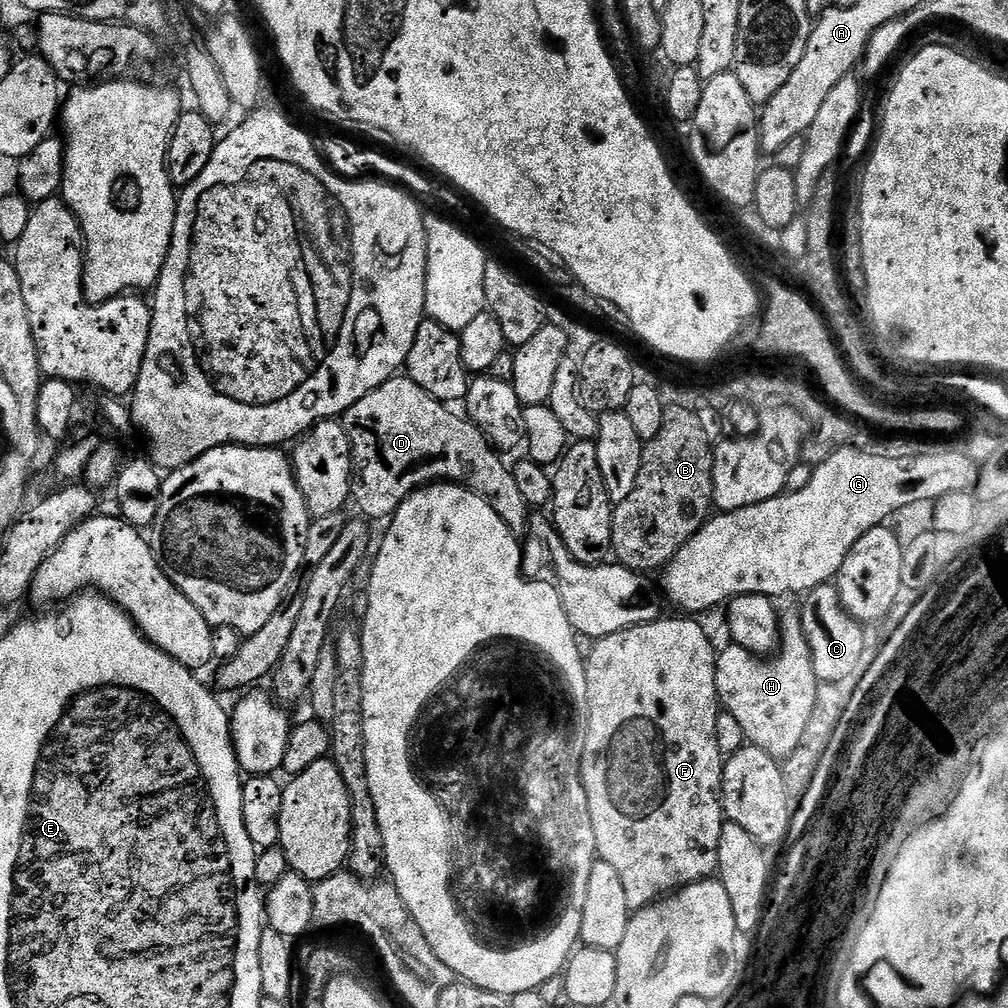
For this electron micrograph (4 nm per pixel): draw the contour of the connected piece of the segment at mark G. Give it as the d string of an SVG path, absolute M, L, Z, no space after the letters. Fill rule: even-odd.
M948 446L941 447L941 450L938 454L925 454L923 458L882 458L880 454L870 454L869 452L864 452L861 448L843 448L842 450L838 450L837 452L831 453L828 459L821 460L819 464L815 465L814 471L812 473L812 477L810 478L810 486L806 486L802 490L798 490L797 492L785 491L783 494L775 496L774 498L770 498L766 502L762 502L761 504L754 506L746 506L744 509L734 510L733 512L725 512L721 511L719 514L713 515L711 518L707 520L702 526L702 530L698 530L698 534L694 534L694 538L690 538L690 542L686 542L686 546L682 546L682 550L678 550L678 554L675 556L672 561L668 563L668 565L663 569L662 575L664 575L664 584L662 583L662 592L665 597L668 596L673 600L674 603L677 604L680 608L685 608L685 613L688 614L700 614L696 612L708 612L711 608L716 608L719 606L727 605L729 600L733 600L736 596L745 596L746 594L762 594L763 596L770 596L773 598L781 598L780 596L788 596L791 592L801 592L801 594L807 594L812 591L813 588L817 588L820 584L829 583L835 577L836 573L839 572L840 567L842 566L842 562L846 562L846 554L850 554L850 550L854 546L854 542L858 542L858 538L862 538L862 534L866 534L866 530L870 530L871 528L879 528L885 522L888 522L888 519L891 518L895 512L900 512L903 508L912 508L915 504L924 504L927 502L935 502L940 500L944 495L954 494L955 492L967 492L969 490L975 489L977 487L977 479L978 479L978 464L968 457L967 453L964 450L958 450L955 452L954 449L948 448Z

